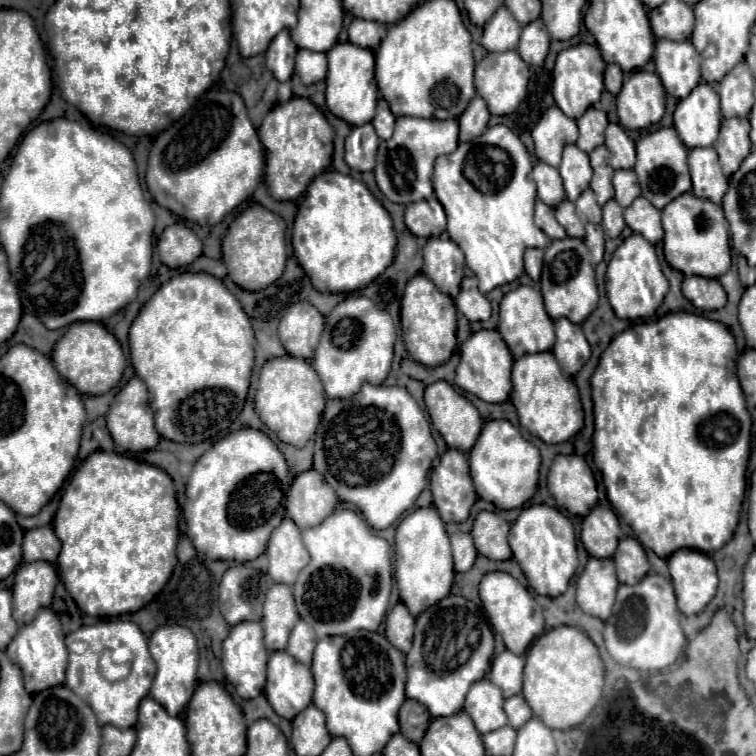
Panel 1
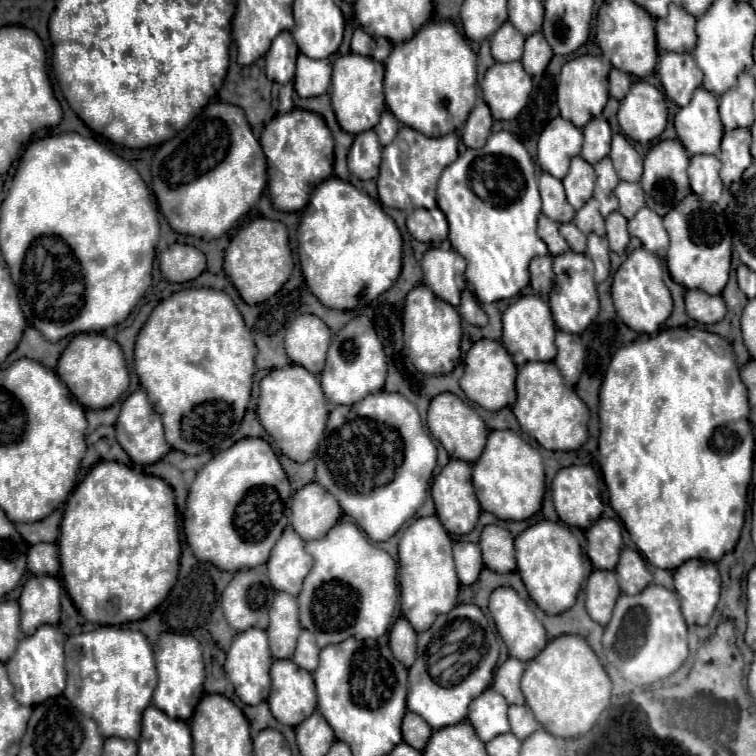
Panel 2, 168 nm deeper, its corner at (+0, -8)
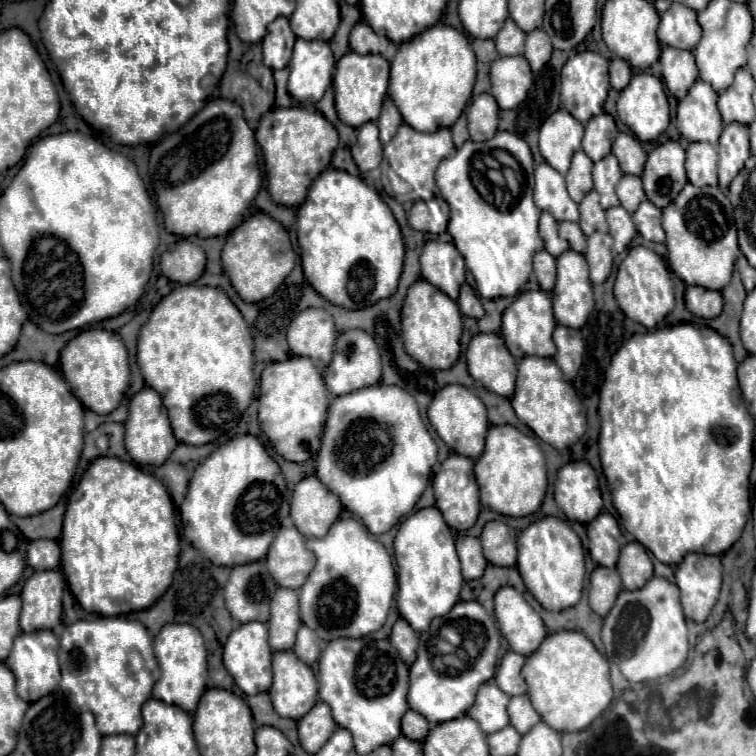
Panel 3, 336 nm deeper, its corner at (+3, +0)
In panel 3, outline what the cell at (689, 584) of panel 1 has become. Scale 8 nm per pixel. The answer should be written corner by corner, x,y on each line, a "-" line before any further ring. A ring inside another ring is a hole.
687,554
679,566
675,566
675,584
681,590
681,604
687,620
705,622
721,590
721,560
719,556

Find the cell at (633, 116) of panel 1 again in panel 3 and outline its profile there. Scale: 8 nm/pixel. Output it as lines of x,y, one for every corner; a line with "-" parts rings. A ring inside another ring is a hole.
635,74
631,78
631,84
627,88
623,88
623,92
617,100
617,114
619,114
619,120
623,124
627,124
629,130
641,142
649,142
649,140
659,138
659,134
669,124
669,102
667,102
661,80
651,76
651,74

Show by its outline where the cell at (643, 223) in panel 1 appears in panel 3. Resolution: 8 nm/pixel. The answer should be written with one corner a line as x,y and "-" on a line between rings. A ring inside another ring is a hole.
649,200
641,202
639,208
631,214
639,234
651,242
665,242
665,232
661,226
661,210
655,208

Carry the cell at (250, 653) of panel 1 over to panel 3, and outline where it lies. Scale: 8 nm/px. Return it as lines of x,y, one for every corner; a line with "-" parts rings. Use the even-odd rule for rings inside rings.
247,622
241,624
237,630
231,632
225,650
223,650
223,664
233,676
235,684
245,692
245,694
259,694
267,692
271,686
271,656
273,650
267,644
267,624
263,622

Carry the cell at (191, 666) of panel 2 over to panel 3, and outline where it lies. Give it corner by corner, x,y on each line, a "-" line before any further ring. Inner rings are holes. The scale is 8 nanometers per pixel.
165,624
153,640
161,678
153,688
153,696
167,704
175,704
185,712
195,712
207,680
207,650
201,632
191,624

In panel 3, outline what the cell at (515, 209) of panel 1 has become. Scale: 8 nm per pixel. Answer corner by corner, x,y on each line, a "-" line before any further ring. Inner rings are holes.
507,130
497,132
491,140
487,142
473,142
467,140
457,152
443,160
435,172
437,188
441,198
449,204
451,208
451,220
447,226
447,232
453,236
455,246
465,258
467,270
473,274
477,292
483,298
499,298
499,296
515,296
519,288
529,280
531,270
533,270
533,254
543,250
543,240
537,234
537,220
539,220
539,210
533,204
533,156
523,138
517,134
511,134
-
501,148
507,150
511,156
517,158
517,162
525,172
525,182
521,186
519,196
511,202
509,210
499,210
491,204
487,204
479,192
471,184
470,160
479,150
493,150

